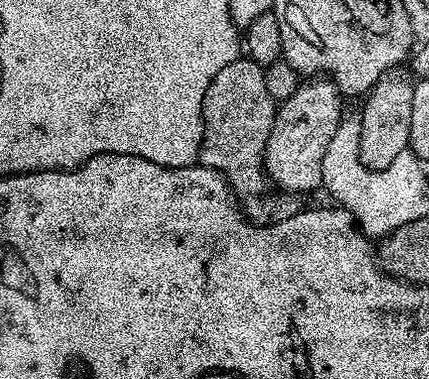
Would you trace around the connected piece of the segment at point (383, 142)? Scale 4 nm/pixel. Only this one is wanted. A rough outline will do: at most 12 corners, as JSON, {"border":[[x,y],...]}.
{"border":[[386,74],[359,113],[359,157],[381,171],[409,148],[410,77]]}

